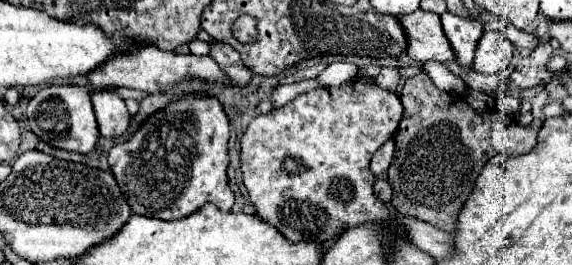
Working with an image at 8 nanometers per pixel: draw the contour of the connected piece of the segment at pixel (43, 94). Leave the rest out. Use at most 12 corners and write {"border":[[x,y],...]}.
{"border":[[42,88],[30,130],[54,148],[90,154],[100,138],[90,94]]}

